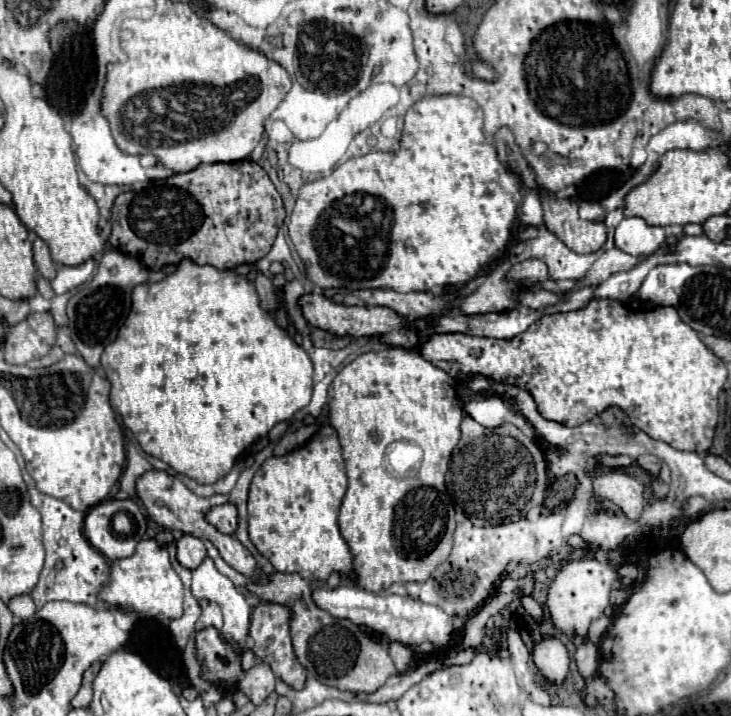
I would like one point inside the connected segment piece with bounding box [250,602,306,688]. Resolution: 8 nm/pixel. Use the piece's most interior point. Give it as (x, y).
(270, 624)

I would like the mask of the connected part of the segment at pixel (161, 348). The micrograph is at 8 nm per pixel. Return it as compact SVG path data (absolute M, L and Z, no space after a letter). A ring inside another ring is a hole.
M184 258L176 270L172 274L168 274L164 280L154 282L154 284L138 284L132 292L132 308L128 318L124 320L122 328L118 330L118 336L114 342L110 342L104 348L102 354L102 370L106 374L106 378L112 384L110 390L110 404L114 408L114 412L118 412L122 416L124 426L134 434L134 438L140 442L142 450L154 458L160 458L162 462L166 462L170 468L174 468L178 474L184 474L192 480L196 480L198 484L214 484L216 480L220 480L222 476L226 476L226 472L232 470L236 458L252 446L252 442L260 436L266 436L274 424L282 422L282 420L290 420L300 408L308 406L310 396L312 396L312 360L308 356L308 352L298 346L290 336L286 336L286 330L282 330L272 312L266 312L260 306L258 300L258 292L254 288L254 282L250 282L246 276L236 274L234 270L218 270L214 266L200 266L194 264L190 258Z

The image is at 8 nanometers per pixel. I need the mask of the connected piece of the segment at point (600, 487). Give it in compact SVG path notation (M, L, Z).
M610 472L593 479L592 482L594 494L620 506L632 520L640 516L644 506L644 488L632 476L622 472Z

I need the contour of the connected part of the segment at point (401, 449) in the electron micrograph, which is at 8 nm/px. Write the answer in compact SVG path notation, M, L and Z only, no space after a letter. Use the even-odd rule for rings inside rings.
M396 440L386 448L386 466L396 476L414 476L422 458L424 450L412 440Z

